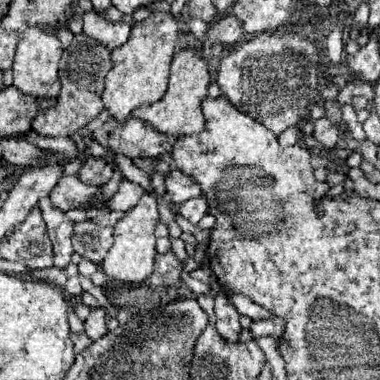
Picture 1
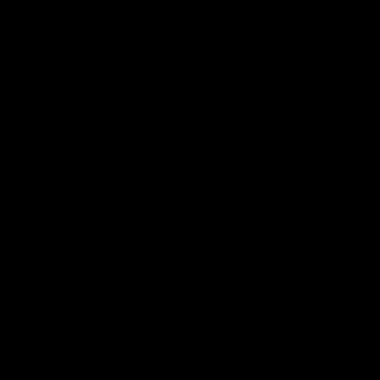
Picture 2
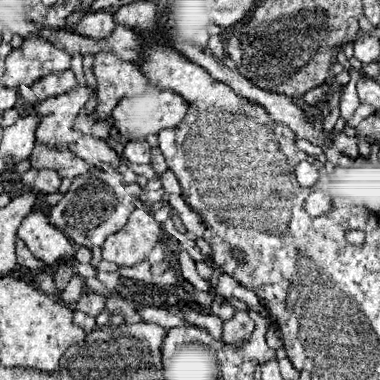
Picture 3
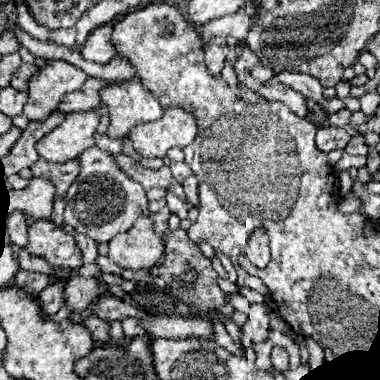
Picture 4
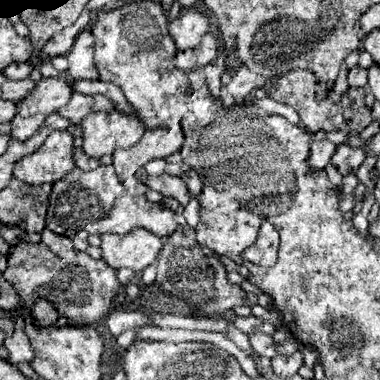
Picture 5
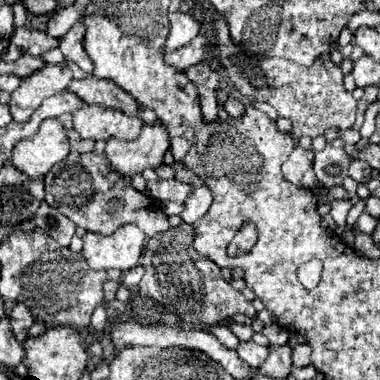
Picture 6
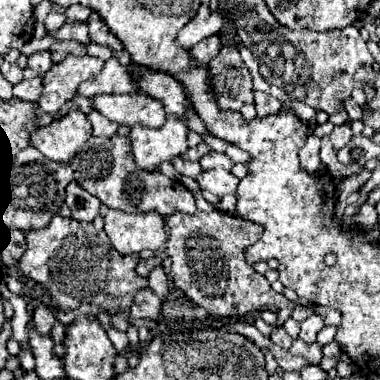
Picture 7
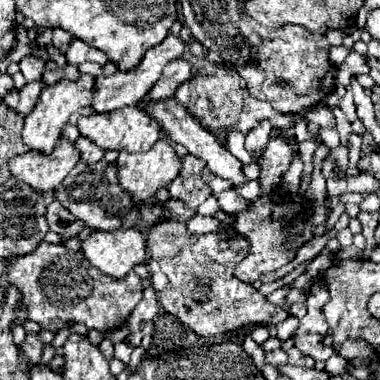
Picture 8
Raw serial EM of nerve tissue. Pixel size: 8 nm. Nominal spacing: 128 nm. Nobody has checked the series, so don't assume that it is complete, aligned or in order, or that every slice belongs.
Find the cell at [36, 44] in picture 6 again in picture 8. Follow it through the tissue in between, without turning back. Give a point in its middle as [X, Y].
[61, 38]

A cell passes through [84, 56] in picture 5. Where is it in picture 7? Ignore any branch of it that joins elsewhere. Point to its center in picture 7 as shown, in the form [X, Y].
[100, 34]

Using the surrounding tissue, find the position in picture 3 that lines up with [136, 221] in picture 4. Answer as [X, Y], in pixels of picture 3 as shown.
[128, 219]

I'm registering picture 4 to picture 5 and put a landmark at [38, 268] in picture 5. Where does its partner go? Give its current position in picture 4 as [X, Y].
[52, 252]

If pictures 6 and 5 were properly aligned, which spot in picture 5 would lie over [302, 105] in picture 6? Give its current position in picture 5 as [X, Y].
[311, 104]

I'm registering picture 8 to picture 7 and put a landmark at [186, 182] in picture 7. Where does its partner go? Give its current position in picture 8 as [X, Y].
[179, 198]

